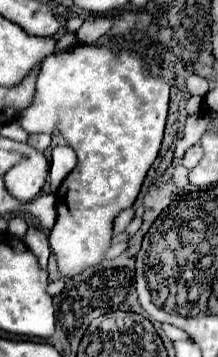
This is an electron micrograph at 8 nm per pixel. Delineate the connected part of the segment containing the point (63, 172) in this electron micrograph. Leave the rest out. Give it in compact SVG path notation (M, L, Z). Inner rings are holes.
M55 146L51 152L51 168L49 168L49 184L53 190L65 180L65 176L75 168L75 152L67 146Z

